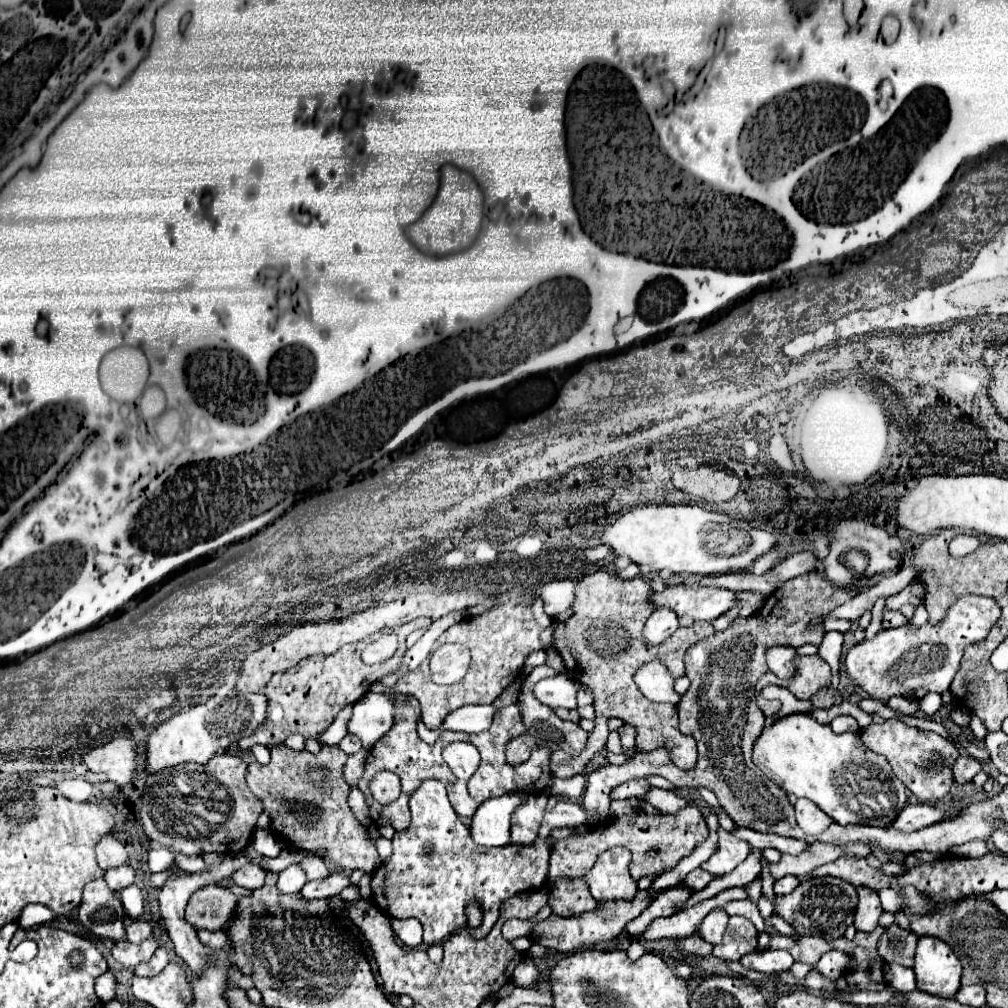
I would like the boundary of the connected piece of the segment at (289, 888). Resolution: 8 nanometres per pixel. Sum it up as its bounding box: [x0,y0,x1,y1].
[277,865,307,893]

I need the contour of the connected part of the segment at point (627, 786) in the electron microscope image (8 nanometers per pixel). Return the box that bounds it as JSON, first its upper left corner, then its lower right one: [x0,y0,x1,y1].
[609,779,649,799]

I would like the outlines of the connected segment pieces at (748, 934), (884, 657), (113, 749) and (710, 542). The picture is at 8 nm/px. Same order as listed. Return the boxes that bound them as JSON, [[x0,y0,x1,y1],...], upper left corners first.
[[713,915,757,961],[847,597,1001,701],[85,739,139,785],[601,505,777,575]]

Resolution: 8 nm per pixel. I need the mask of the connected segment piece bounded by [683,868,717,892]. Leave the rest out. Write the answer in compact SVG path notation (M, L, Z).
M697 868L686 876L683 885L690 888L693 892L698 892L715 879L715 877L717 877L717 875L711 875L711 873Z

